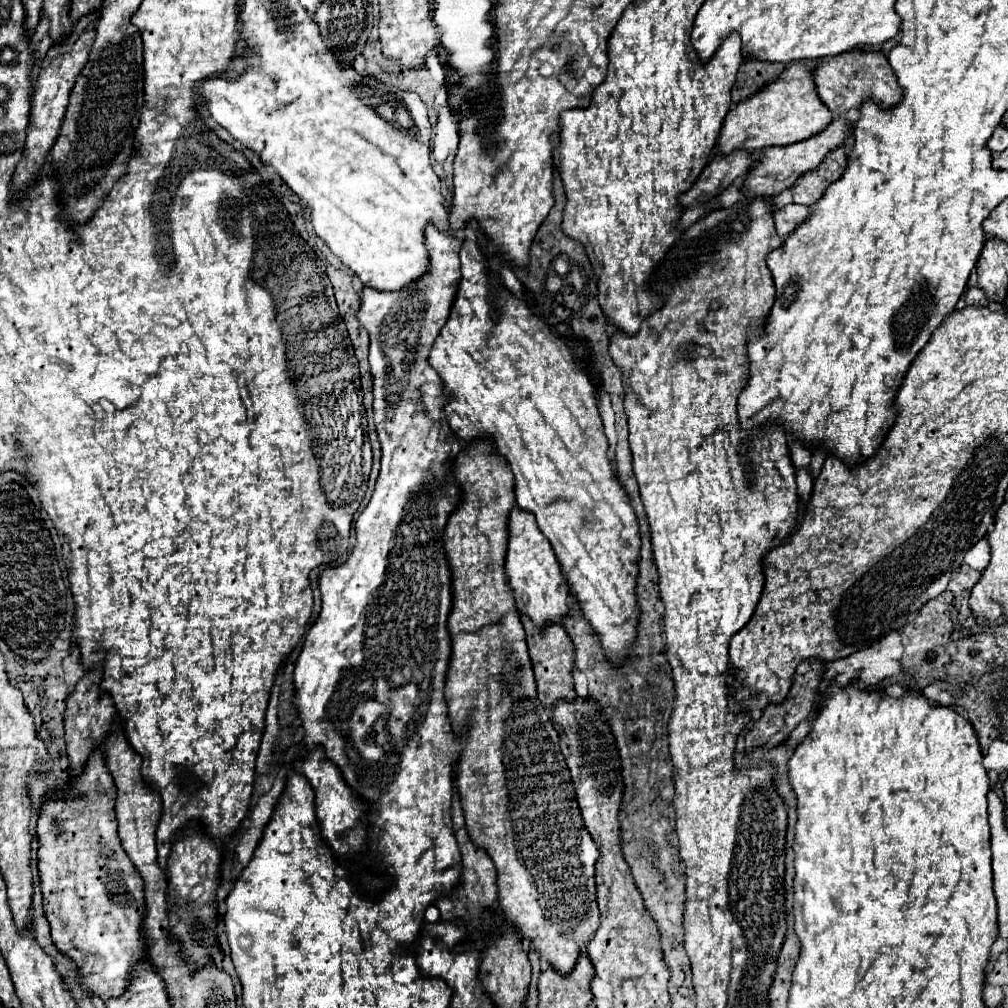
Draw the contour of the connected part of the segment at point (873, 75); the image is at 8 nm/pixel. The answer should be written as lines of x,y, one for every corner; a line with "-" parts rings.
850,51
832,59
822,59
816,65
814,81
820,99
832,113
846,113
850,109
860,109
866,99
874,99
884,107
894,107
894,103
902,99
902,91
898,91
898,81
894,79
894,71
890,71
886,57
880,53

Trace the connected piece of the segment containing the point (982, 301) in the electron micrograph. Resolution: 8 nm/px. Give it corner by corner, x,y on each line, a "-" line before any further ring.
972,287
966,291
964,295
964,301
966,305
988,305
988,299
986,299
986,293
980,289
980,287

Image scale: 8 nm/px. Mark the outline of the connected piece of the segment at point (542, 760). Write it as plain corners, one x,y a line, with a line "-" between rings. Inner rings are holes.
476,441
456,459
454,475
464,489
464,501
448,519
444,543
454,585
454,609
450,613
454,647
446,679
446,701
450,703
448,709
454,729
468,727
456,783
468,835
496,865
498,903
504,919
518,927
522,939
532,941
554,971
568,975
598,929
600,911
594,883
598,845
590,839
582,823
572,777
560,751
560,739
550,711
540,707
536,697
524,627
504,571
508,517
514,507
514,479
508,463
490,447
490,441

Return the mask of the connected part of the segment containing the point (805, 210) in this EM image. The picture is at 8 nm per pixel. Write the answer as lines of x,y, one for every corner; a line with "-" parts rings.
786,205
786,207
780,207
776,213
774,213
774,219
776,219
776,231
780,237
788,237
794,227
798,227
798,223
802,223
802,219
808,219
810,217
810,207
806,205

